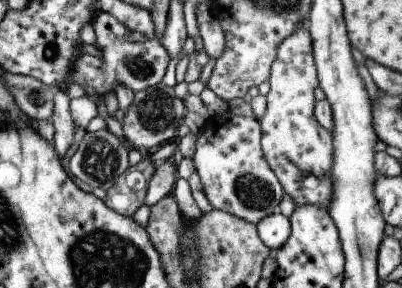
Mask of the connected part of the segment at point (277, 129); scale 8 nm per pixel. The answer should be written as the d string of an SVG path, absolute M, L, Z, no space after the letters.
M305 22L277 47L267 83L266 110L259 119L260 146L265 161L295 205L317 206L327 210L332 196L332 133L314 118L313 89L318 86L318 79Z

